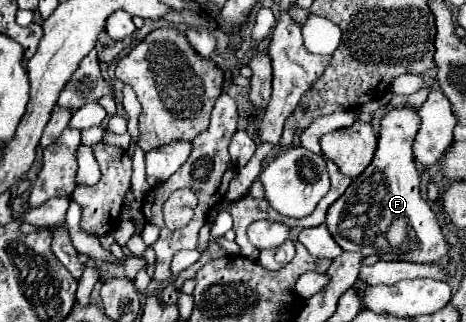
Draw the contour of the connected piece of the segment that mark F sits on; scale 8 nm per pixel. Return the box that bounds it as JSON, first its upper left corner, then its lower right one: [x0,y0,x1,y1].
[326,106,448,262]

